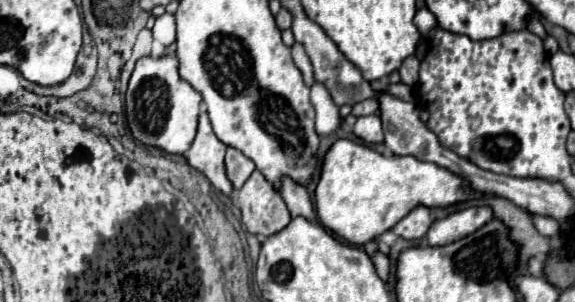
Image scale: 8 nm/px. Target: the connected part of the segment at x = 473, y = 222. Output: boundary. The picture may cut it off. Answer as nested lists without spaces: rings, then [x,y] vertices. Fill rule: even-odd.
[[[472,206],[466,210],[454,212],[442,220],[436,220],[430,226],[430,230],[426,234],[426,242],[430,246],[452,244],[452,242],[476,232],[480,226],[484,226],[492,218],[494,218],[494,214],[492,214],[490,206]]]

